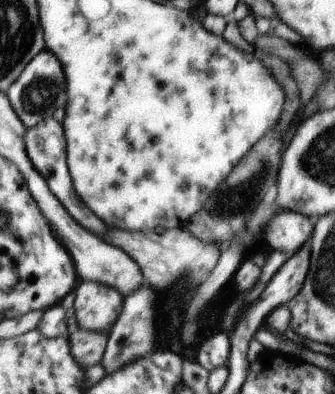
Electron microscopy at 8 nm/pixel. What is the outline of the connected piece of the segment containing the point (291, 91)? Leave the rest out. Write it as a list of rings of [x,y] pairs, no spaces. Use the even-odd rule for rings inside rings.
[[[271,53],[267,54],[262,60],[286,92],[286,105],[283,108],[282,117],[278,124],[265,133],[260,141],[250,149],[249,153],[242,157],[242,160],[229,173],[224,183],[218,189],[215,189],[202,210],[191,218],[188,227],[195,237],[206,242],[215,242],[223,247],[246,231],[248,221],[252,213],[255,213],[256,207],[265,199],[269,189],[273,185],[277,185],[284,146],[287,147],[284,139],[289,139],[288,136],[285,136],[285,133],[290,129],[294,121],[293,117],[297,115],[297,109],[301,105],[299,84],[292,74],[292,65],[287,60],[284,61],[282,57]]]

